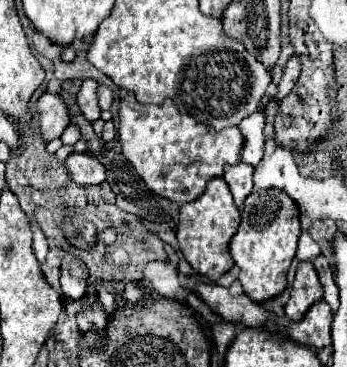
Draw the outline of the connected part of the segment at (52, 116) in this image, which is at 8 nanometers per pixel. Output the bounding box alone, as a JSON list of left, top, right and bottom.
[36,92,70,142]

